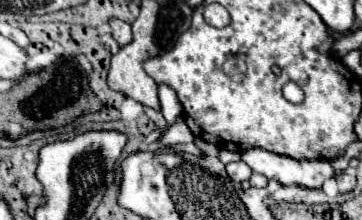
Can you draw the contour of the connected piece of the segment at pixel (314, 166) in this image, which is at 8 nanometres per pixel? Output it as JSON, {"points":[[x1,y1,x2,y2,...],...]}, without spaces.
{"points":[[252,148,242,152,242,160,266,178,274,178,282,184,300,184,306,188,320,188,324,180,334,176,328,160,294,160,288,156,278,156,262,148]]}

